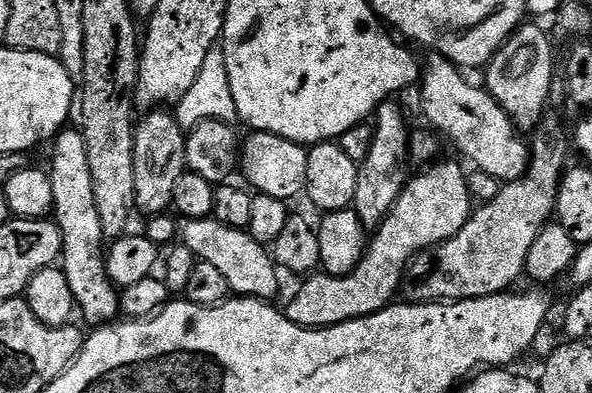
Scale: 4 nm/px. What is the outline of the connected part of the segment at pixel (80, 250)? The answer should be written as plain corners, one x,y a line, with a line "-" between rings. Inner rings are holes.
70,126
58,133
53,141
54,161
48,165
54,210
52,219
62,235
60,267
72,286
74,302
80,316
90,326
105,326
120,316
120,292
106,272
108,241
100,226
100,210
96,208
96,194
92,170
88,168
88,146
81,131

